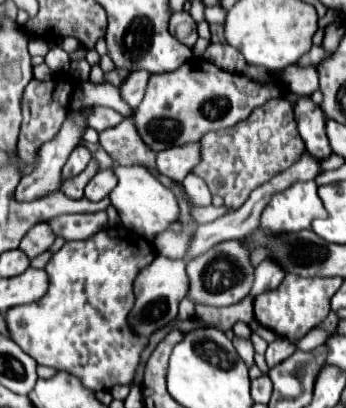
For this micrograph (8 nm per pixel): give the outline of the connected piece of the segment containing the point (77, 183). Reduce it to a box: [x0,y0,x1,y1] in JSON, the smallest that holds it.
[60,160,98,199]

